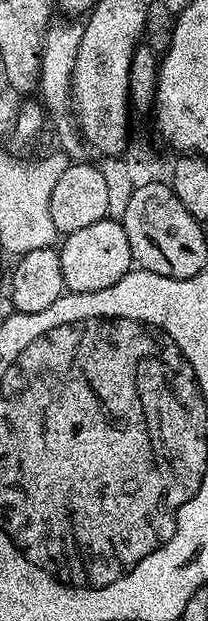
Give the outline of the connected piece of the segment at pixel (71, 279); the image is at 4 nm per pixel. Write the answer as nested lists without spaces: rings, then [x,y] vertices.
[[[106,217],[95,221],[95,225],[86,225],[76,233],[64,236],[60,240],[61,264],[63,265],[63,281],[66,292],[95,293],[99,289],[107,289],[115,285],[134,266],[131,245],[127,241],[127,233],[116,218]]]

